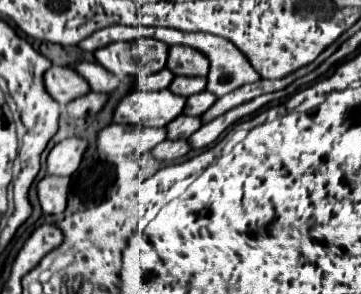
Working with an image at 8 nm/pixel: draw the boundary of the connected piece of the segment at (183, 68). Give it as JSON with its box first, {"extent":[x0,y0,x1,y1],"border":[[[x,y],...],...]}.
{"extent":[167,46,209,76],"border":[[[171,46],[167,68],[175,76],[207,76],[209,60],[191,46]]]}

